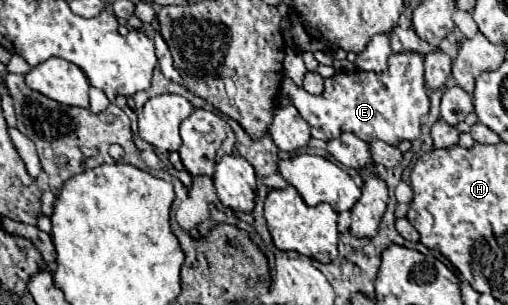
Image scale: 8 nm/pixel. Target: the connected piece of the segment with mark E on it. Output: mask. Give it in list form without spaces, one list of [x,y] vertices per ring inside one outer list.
[[[393,53],[389,57],[389,69],[383,73],[365,73],[365,71],[349,71],[349,73],[335,73],[331,79],[325,79],[323,95],[311,95],[303,87],[297,87],[289,77],[283,79],[283,93],[291,95],[297,111],[311,127],[311,137],[329,141],[337,139],[341,133],[349,131],[363,141],[371,143],[381,139],[389,145],[399,145],[405,139],[417,139],[421,135],[421,121],[429,113],[429,95],[423,83],[423,55],[419,53]]]

